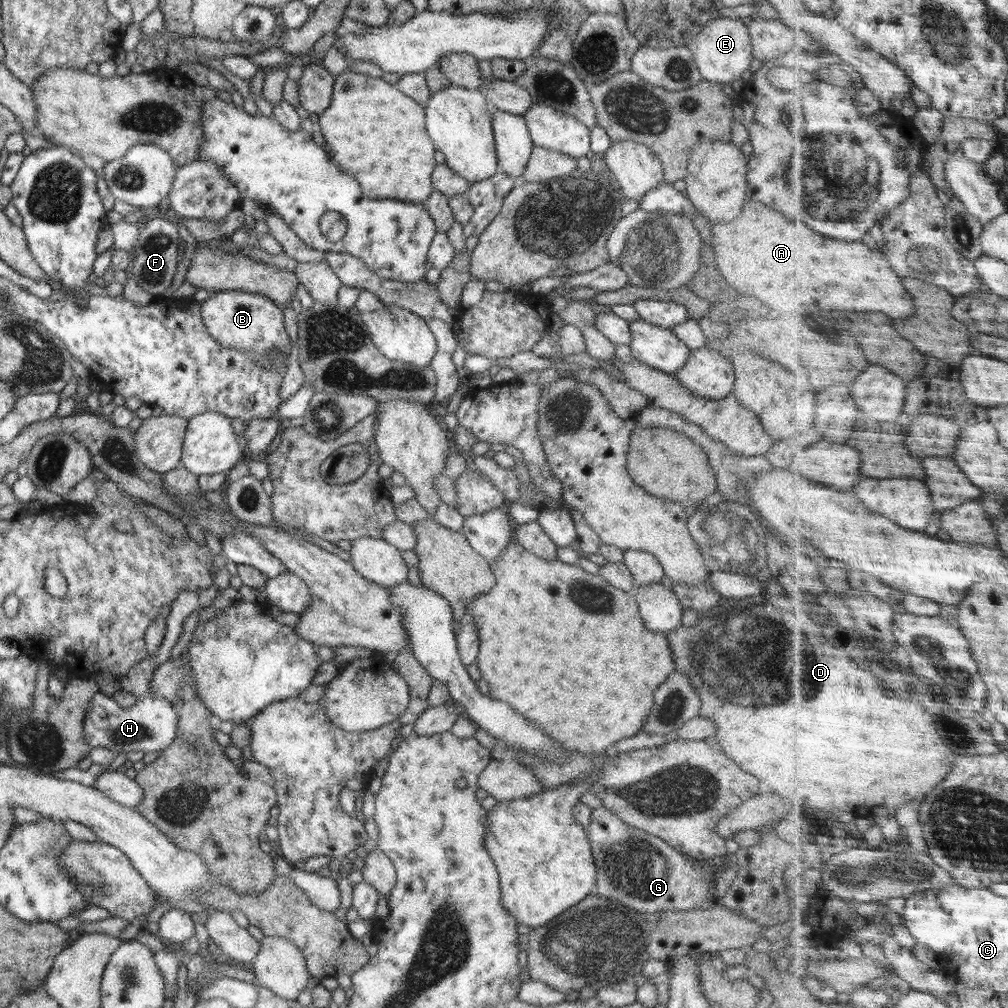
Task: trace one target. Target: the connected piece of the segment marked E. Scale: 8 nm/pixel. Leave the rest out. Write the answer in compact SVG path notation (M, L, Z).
M725 14L707 22L696 35L692 54L700 75L709 82L727 84L746 78L750 62L754 59L746 21Z

